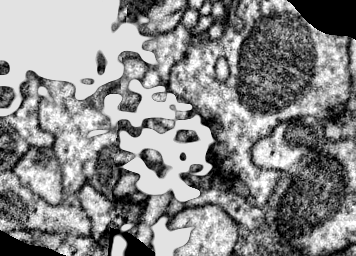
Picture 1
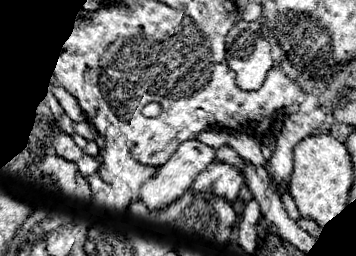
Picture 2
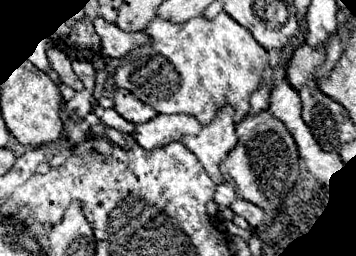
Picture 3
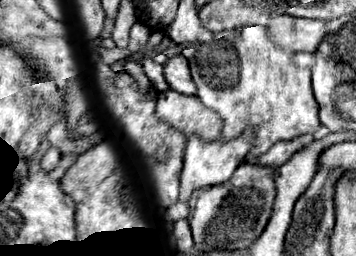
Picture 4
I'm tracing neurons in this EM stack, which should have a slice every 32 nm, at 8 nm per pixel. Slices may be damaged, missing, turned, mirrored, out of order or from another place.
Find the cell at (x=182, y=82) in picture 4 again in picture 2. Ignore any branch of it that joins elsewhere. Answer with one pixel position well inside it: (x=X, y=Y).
(x=221, y=177)

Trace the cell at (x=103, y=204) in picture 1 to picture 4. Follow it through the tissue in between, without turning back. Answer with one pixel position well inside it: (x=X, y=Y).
(x=186, y=27)

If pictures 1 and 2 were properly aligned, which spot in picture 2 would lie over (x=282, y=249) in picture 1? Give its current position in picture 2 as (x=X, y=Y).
(x=345, y=88)

